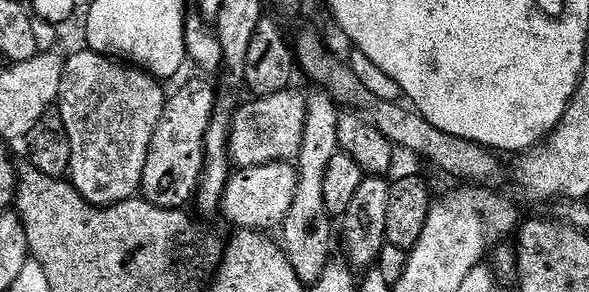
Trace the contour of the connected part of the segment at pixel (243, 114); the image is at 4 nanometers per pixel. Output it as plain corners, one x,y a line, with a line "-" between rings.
289,89
251,100
233,112
229,158
241,170
274,163
295,162
305,133
307,98

